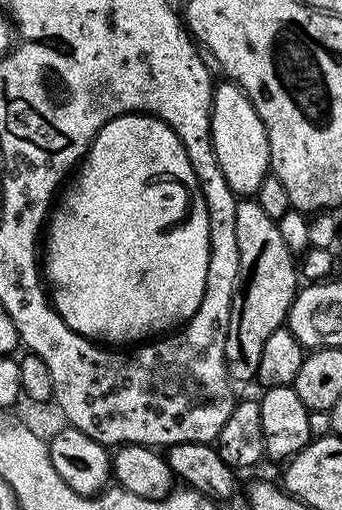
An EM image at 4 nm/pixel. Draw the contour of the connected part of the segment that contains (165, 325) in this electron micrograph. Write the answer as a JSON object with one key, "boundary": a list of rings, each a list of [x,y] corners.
{"boundary":[[[122,114],[100,128],[73,178],[74,183],[70,187],[67,185],[61,191],[49,215],[48,229],[44,234],[44,274],[48,279],[48,290],[52,295],[54,308],[64,320],[64,324],[68,324],[68,328],[99,344],[138,344],[143,340],[153,339],[163,332],[181,327],[194,315],[196,308],[200,308],[200,300],[204,296],[208,276],[210,237],[208,236],[208,208],[198,187],[192,160],[188,160],[188,152],[180,136],[176,136],[176,132],[168,128],[168,124],[149,114]]]}

